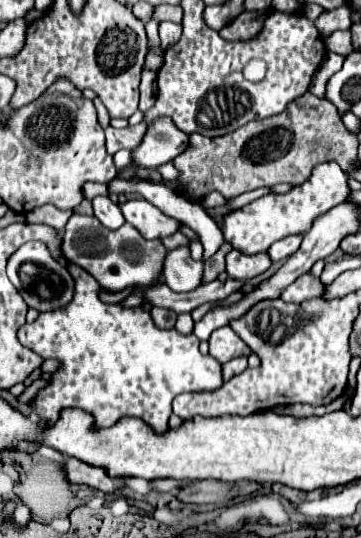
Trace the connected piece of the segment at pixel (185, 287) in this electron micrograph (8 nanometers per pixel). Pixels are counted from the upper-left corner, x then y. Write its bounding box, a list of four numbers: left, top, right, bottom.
[164,247,204,293]

